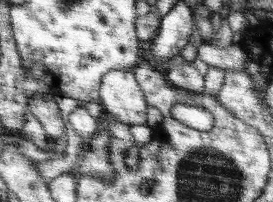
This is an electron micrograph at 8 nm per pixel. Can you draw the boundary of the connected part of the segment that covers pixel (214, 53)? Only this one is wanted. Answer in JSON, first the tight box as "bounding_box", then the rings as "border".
{"bounding_box":[197,43,246,71],"border":[[[202,43],[197,48],[197,57],[208,66],[216,66],[225,71],[244,71],[246,64],[246,50],[242,44],[229,44],[224,48],[216,48],[208,43]]]}

